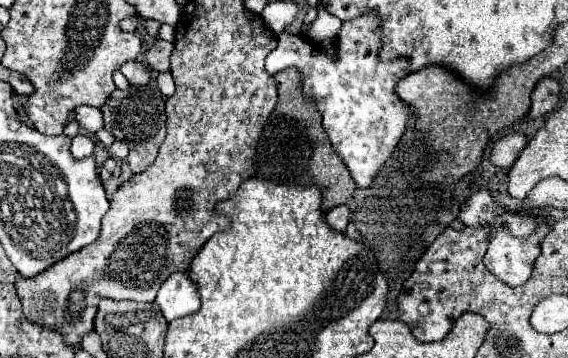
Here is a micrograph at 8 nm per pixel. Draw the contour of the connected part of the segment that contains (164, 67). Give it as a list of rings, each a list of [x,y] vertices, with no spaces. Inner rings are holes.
[[[158,39],[156,45],[146,53],[150,67],[160,71],[160,73],[170,73],[170,53],[172,53],[172,49],[174,49],[174,43]]]

